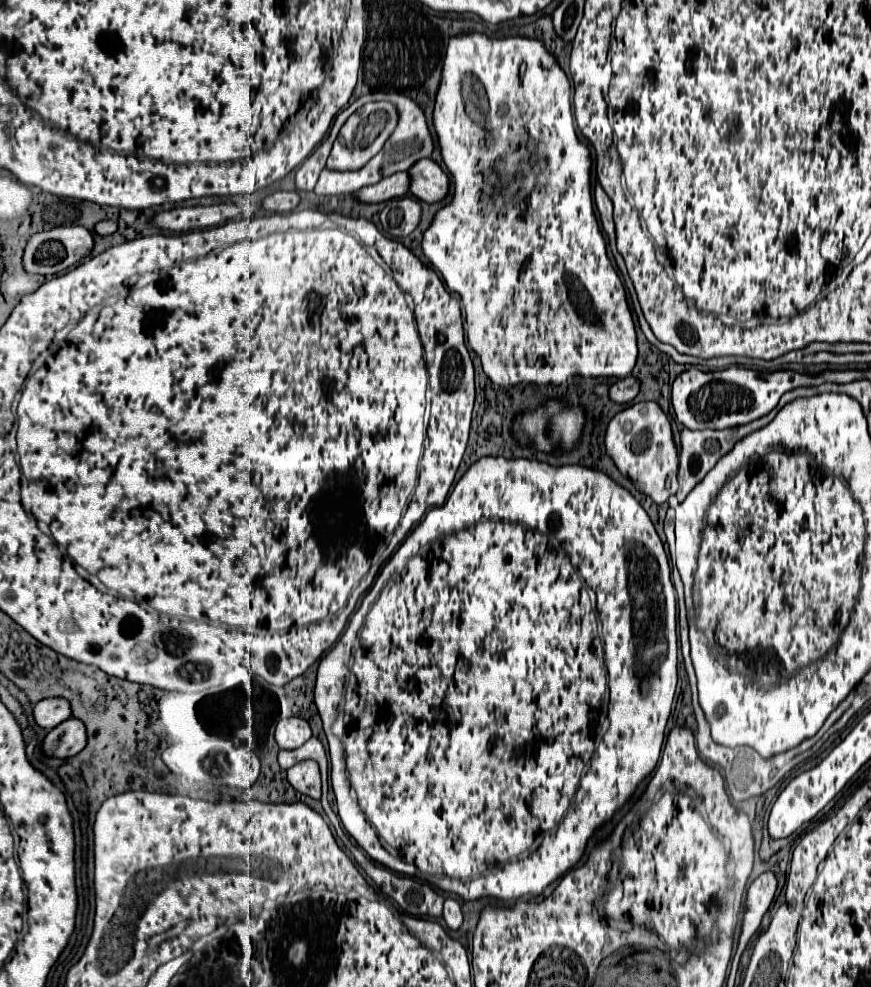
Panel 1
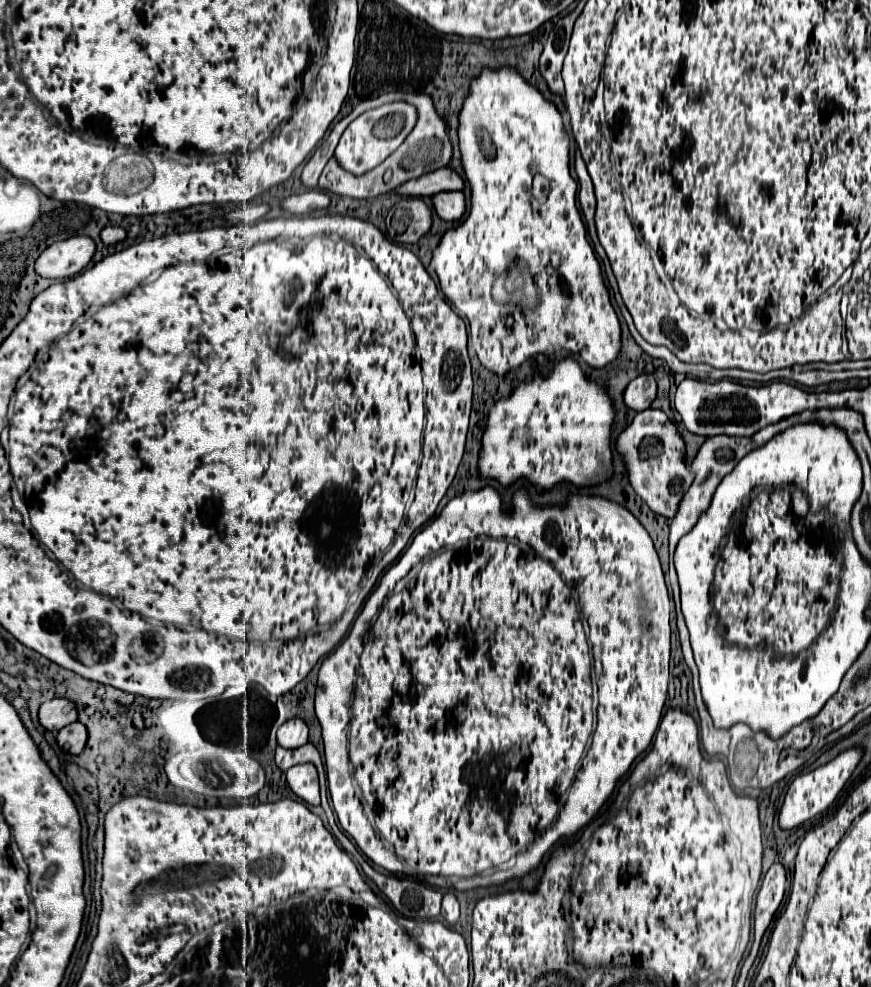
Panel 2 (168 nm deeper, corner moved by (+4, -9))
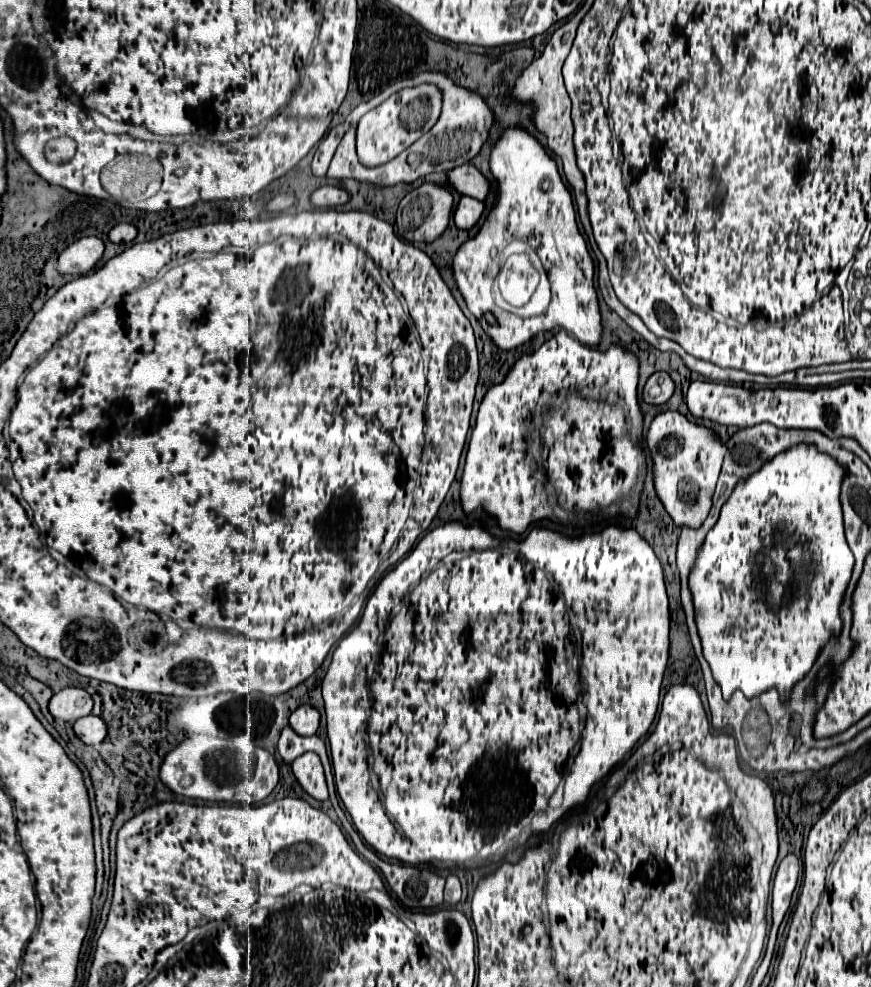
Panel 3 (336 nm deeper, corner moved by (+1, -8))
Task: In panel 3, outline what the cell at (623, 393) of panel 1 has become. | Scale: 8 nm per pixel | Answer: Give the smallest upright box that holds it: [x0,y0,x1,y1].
[642,371,674,405]

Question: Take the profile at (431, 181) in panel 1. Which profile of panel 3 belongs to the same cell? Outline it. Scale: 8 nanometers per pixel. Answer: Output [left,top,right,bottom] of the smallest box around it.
[454,197,484,231]

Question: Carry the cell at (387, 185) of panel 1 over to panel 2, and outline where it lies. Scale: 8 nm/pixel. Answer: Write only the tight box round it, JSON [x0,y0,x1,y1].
[393,168,463,198]

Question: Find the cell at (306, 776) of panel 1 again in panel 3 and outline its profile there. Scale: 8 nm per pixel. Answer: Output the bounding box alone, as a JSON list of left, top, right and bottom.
[292,751,328,801]

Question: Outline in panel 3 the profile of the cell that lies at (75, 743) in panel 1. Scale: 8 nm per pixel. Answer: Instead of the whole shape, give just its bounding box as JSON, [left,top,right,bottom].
[74,715,108,745]

